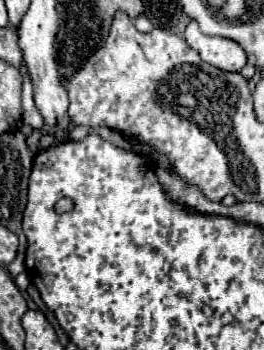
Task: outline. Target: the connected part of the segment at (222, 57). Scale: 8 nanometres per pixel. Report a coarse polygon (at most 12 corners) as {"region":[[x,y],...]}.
{"region":[[190,20],[186,42],[220,70],[240,72],[246,52],[228,38],[204,36]]}

